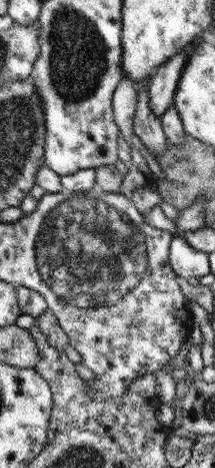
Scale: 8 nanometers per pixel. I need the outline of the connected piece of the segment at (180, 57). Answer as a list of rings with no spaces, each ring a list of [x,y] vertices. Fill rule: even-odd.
[[[197,39],[192,44],[185,46],[184,50],[178,52],[165,65],[157,68],[153,77],[150,78],[148,99],[151,100],[152,113],[155,116],[163,116],[170,105],[174,104],[174,92],[195,43],[197,43]]]

